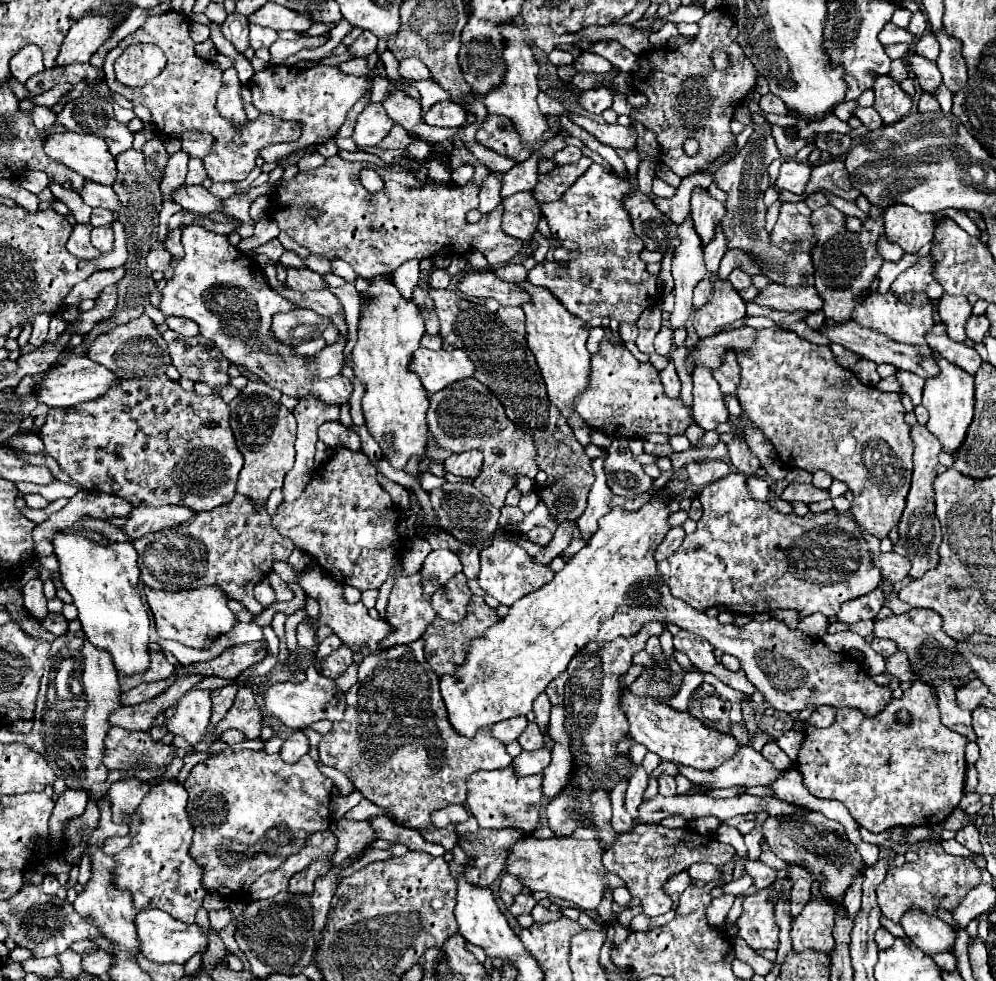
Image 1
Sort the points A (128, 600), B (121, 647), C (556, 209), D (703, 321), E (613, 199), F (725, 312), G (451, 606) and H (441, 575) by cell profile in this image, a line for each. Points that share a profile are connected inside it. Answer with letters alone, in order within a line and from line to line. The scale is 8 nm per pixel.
A B
C E
D F
G
H

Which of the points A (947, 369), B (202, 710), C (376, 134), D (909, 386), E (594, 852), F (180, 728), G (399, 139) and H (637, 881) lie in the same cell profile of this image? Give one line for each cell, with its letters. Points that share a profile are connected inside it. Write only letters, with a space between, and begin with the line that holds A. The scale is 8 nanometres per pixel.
A
B F
C
D
E
G
H

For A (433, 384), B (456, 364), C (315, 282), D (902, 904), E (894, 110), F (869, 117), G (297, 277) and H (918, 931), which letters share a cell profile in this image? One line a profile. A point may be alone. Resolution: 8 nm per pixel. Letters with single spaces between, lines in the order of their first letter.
A B
C G
D
E
F
H

